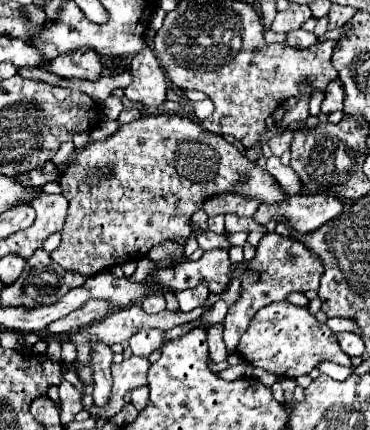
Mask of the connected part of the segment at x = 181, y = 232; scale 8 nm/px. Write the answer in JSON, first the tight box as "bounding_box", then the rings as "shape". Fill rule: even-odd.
{"bounding_box":[50,112,288,276],"shape":[[[170,112],[144,116],[144,118],[140,118],[140,120],[134,120],[134,122],[130,122],[130,124],[120,126],[110,138],[106,138],[106,140],[102,140],[102,142],[88,142],[82,150],[76,152],[76,158],[70,160],[70,162],[64,166],[58,184],[60,184],[60,188],[62,188],[62,196],[68,200],[68,216],[66,216],[66,224],[64,224],[64,228],[62,228],[62,242],[60,242],[60,246],[58,246],[50,256],[52,256],[52,260],[54,260],[56,264],[60,264],[62,268],[72,270],[72,272],[80,272],[80,274],[84,274],[84,276],[92,276],[92,274],[96,274],[96,272],[100,272],[100,270],[104,270],[104,268],[112,268],[112,266],[118,266],[118,264],[124,264],[124,262],[130,262],[130,260],[136,262],[136,260],[144,258],[144,256],[150,252],[152,246],[162,244],[162,242],[166,242],[166,240],[172,240],[172,242],[176,242],[176,244],[184,246],[186,240],[188,240],[188,236],[192,234],[192,228],[190,228],[188,218],[200,208],[200,204],[202,204],[204,198],[216,196],[216,194],[220,194],[220,192],[252,194],[254,198],[260,198],[260,202],[266,202],[266,204],[282,202],[284,198],[288,198],[288,196],[284,196],[284,192],[280,192],[280,188],[276,186],[276,182],[272,182],[272,176],[270,176],[268,172],[260,170],[258,164],[256,164],[256,166],[248,166],[248,160],[244,158],[244,154],[240,154],[240,152],[238,152],[230,142],[226,142],[222,136],[216,136],[216,134],[212,134],[212,132],[206,132],[206,130],[204,130],[200,124],[196,124],[194,120],[190,120],[190,118],[180,118],[178,114],[170,114]],[[242,174],[246,174],[248,178],[242,180]]]}

